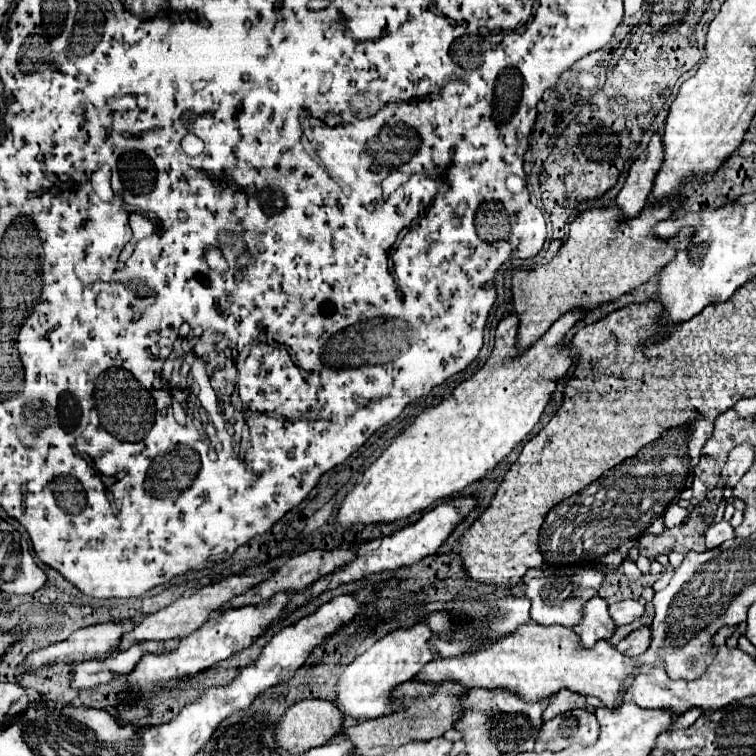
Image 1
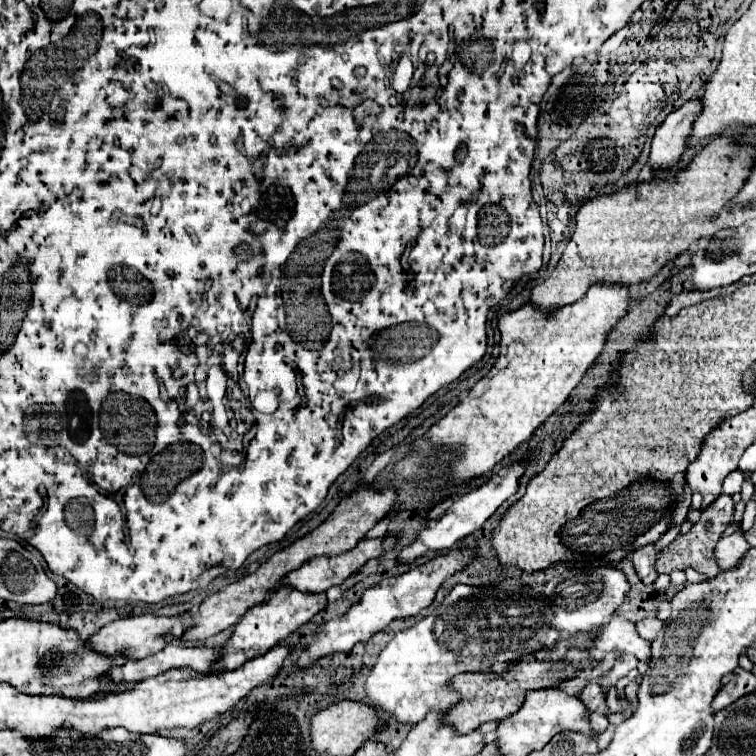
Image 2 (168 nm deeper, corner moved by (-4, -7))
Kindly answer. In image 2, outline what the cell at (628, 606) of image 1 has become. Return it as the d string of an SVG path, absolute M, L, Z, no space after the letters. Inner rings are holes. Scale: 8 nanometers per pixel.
M643 619L643 621L637 623L639 635L641 635L643 639L647 639L647 641L657 639L657 633L659 633L661 627L663 627L663 623L661 623L659 619Z

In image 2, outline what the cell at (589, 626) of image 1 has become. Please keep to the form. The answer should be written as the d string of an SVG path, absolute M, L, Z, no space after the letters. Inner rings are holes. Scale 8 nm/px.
M613 615L611 621L599 631L599 637L595 639L595 649L615 655L631 653L643 663L651 661L651 643L639 637L635 625L619 615Z

